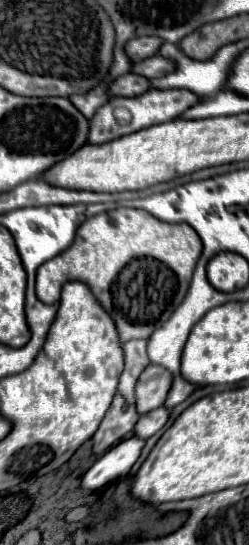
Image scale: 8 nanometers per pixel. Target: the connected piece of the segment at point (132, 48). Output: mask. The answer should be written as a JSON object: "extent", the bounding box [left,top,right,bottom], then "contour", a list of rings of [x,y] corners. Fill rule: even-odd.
{"extent":[126,36,162,62],"contour":[[[142,36],[142,38],[132,38],[126,44],[126,54],[132,62],[142,62],[154,54],[158,54],[162,46],[162,40],[158,36]]]}

